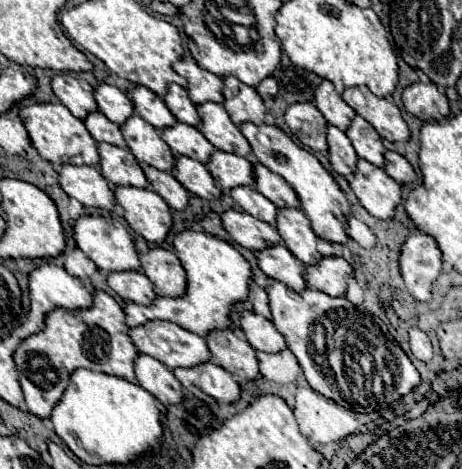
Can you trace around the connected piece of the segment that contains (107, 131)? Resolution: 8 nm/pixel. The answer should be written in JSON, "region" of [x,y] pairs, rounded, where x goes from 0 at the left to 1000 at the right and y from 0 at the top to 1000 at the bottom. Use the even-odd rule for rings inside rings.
{"region":[[[216,237],[190,241],[190,249],[182,254],[182,267],[186,267],[190,284],[208,301],[225,301],[225,305],[242,305],[242,309],[255,309],[255,313],[273,313],[268,292],[260,284],[260,271],[251,262],[234,258]]]}

